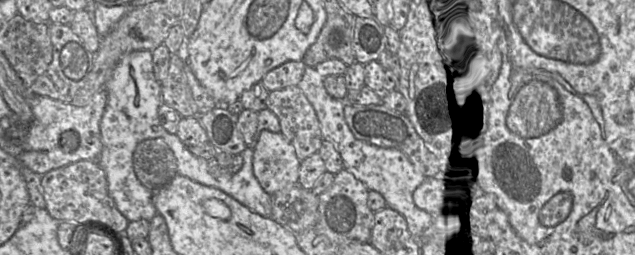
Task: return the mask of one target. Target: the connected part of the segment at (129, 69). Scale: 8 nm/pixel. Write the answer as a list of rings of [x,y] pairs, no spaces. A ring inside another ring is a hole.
[[[135,50],[135,51],[127,53],[114,66],[114,68],[112,69],[111,75],[110,75],[109,79],[105,82],[103,88],[107,93],[107,103],[106,103],[106,106],[105,106],[105,109],[104,109],[104,112],[103,112],[103,115],[102,115],[102,118],[100,121],[100,132],[101,132],[103,148],[102,148],[102,152],[101,152],[99,158],[97,159],[97,162],[106,174],[109,195],[114,200],[117,209],[129,221],[138,221],[138,220],[142,220],[142,219],[150,221],[157,214],[156,207],[154,206],[154,204],[152,202],[153,193],[156,189],[155,188],[147,188],[147,187],[143,186],[142,184],[138,184],[138,182],[136,181],[135,176],[134,176],[132,155],[133,155],[133,152],[134,152],[136,146],[140,142],[142,142],[146,139],[157,139],[157,138],[152,138],[151,135],[149,135],[148,129],[150,129],[150,127],[153,127],[155,125],[161,126],[159,117],[158,117],[158,109],[163,103],[162,103],[162,97],[161,97],[161,86],[155,77],[154,69],[153,69],[153,51],[151,51],[151,50]]]

